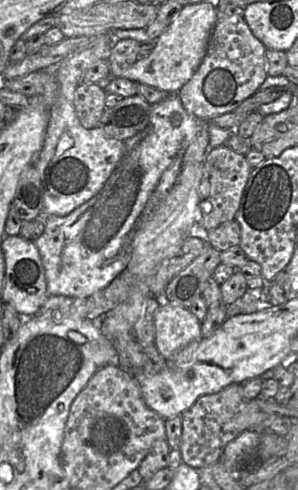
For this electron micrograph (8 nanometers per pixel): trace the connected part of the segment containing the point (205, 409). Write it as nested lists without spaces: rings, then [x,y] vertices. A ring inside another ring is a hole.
[[[230,384],[217,393],[199,397],[182,417],[180,452],[182,461],[200,469],[219,461],[226,445],[243,431],[257,424],[259,412],[257,399],[244,399],[240,384]]]

